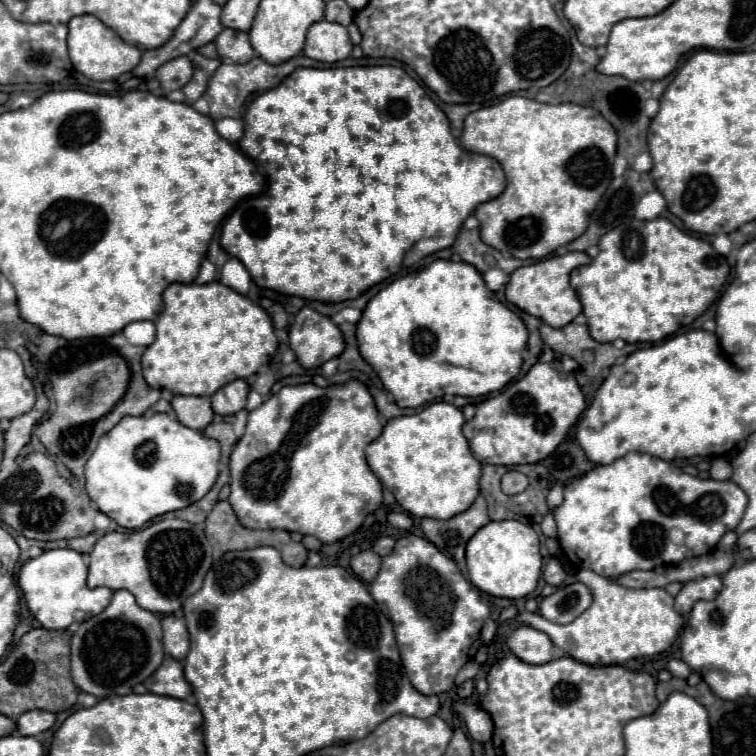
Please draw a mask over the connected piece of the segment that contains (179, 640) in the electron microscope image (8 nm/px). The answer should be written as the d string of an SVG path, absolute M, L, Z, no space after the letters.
M168 615L162 619L164 649L174 659L184 659L188 653L188 627L182 617Z

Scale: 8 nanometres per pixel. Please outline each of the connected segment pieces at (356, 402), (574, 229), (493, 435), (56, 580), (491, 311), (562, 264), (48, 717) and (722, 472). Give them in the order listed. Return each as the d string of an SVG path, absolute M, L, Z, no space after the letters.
M348 381L346 385L332 385L332 387L318 387L312 383L306 385L294 385L294 387L282 387L276 395L270 395L258 409L250 411L248 417L248 425L246 425L246 433L242 435L242 439L236 443L236 449L230 455L230 505L238 517L238 521L248 527L248 529L284 529L284 531L298 531L302 535L312 535L316 539L320 539L322 543L336 543L348 535L352 535L364 521L364 517L372 511L376 511L382 503L382 485L378 481L378 477L370 471L366 457L364 457L364 449L368 443L372 443L382 431L382 423L378 421L378 411L374 405L372 395L368 393L368 389L360 383L360 381Z
M510 95L498 105L470 113L464 121L460 145L470 153L494 157L506 173L504 193L482 203L474 211L474 217L480 221L482 241L516 259L542 259L552 255L560 245L568 245L578 239L586 231L590 213L602 199L612 177L616 131L592 107L574 103L544 105L522 95Z
M536 363L520 381L514 381L502 393L476 405L474 419L466 421L464 425L464 437L471 439L469 441L470 449L482 464L538 463L544 457L548 457L562 443L568 429L578 421L578 417L586 408L585 395L572 375L558 371L554 363Z
M52 549L44 551L36 559L28 559L18 573L18 587L22 589L26 607L36 617L36 621L46 629L68 629L74 621L86 621L110 603L112 591L108 587L86 587L89 554L81 554L72 549Z
M436 259L434 263L430 263L424 271L416 273L416 275L406 275L406 277L398 277L394 279L386 289L382 289L378 295L374 295L366 309L362 311L362 319L356 325L356 341L358 341L358 349L360 355L372 365L372 369L378 373L382 385L386 391L390 391L394 395L394 401L398 407L420 407L424 403L436 401L444 395L462 395L462 397L480 397L480 395L488 395L494 391L500 391L504 385L508 385L522 367L522 349L526 347L528 341L528 331L526 325L522 323L522 319L510 311L506 305L502 305L496 295L484 285L482 275L468 263L464 261L446 261L446 259Z
M566 253L566 255L552 255L548 259L542 259L534 265L526 265L526 267L518 267L512 275L510 281L506 285L506 299L516 305L518 309L542 319L546 325L550 327L564 327L568 323L572 323L572 319L582 313L582 305L578 301L576 291L572 291L570 287L570 273L580 267L580 265L588 265L590 257L586 253Z
M34 709L34 711L22 713L16 719L16 725L18 725L18 733L20 735L38 735L42 731L48 731L54 725L54 721L56 721L54 713Z
M718 457L718 459L714 459L714 463L710 465L708 473L710 473L712 479L716 479L716 481L724 481L724 479L730 479L730 475L732 475L732 467L730 467L728 459Z

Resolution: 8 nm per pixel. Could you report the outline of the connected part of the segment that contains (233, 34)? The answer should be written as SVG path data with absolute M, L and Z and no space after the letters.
M224 29L216 39L216 51L222 59L228 59L232 63L248 63L248 59L254 57L254 49L248 41L248 33Z

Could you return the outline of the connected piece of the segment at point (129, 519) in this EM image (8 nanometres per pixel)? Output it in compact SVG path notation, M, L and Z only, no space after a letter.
M148 413L140 417L124 417L112 431L100 437L96 451L86 463L86 491L96 507L114 519L120 527L138 529L150 519L184 509L202 499L218 477L220 445L202 431L184 427L166 413Z

